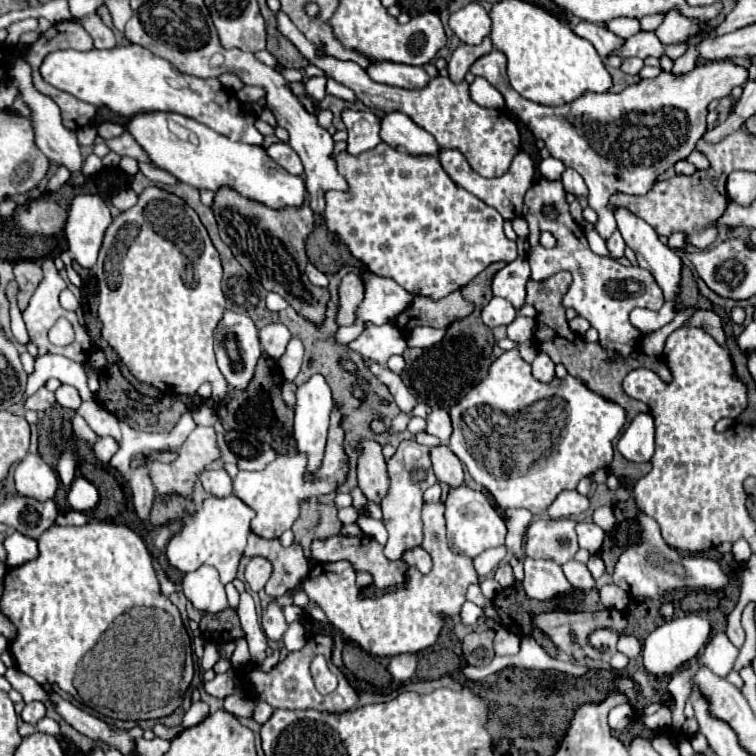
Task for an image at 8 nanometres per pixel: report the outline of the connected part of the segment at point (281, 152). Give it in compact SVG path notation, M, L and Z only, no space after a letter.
M284 142L272 144L272 146L266 148L266 152L268 152L268 156L270 156L272 160L276 160L284 170L288 170L288 172L292 172L292 174L298 174L298 176L304 172L304 166L302 166L300 156L298 156L288 144L284 144Z

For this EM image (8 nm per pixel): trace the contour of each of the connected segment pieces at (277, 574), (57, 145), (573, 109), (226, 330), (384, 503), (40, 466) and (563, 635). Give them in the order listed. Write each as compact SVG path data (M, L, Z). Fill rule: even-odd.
M256 534L248 536L244 556L247 558L262 556L274 564L272 578L266 584L266 594L272 598L296 590L296 586L300 586L300 582L308 576L310 570L308 560L304 558L304 552L298 544L284 548L278 540L264 540Z
M16 56L14 62L12 62L12 68L10 68L10 76L12 76L12 82L16 84L16 88L20 90L22 98L28 102L28 106L32 108L32 124L34 124L34 132L36 132L36 144L38 148L52 160L56 162L58 166L66 166L70 172L80 172L82 168L82 156L80 156L80 146L78 146L78 138L76 138L76 132L64 128L62 120L60 120L60 108L56 106L54 100L50 100L48 96L36 92L32 88L32 78L28 76L28 62L22 58L22 56Z
M492 50L488 56L478 58L470 72L486 78L504 96L506 108L516 114L536 138L546 142L548 152L584 178L590 188L588 204L598 214L594 230L604 240L608 240L608 236L616 230L608 198L616 190L636 196L648 194L658 176L672 168L678 160L686 160L696 148L696 142L706 132L708 104L714 98L728 96L734 86L742 86L748 80L748 72L738 64L704 62L684 76L662 72L658 78L640 80L620 94L588 94L572 104L552 108L532 104L518 92L512 92L506 74L506 56L500 50ZM612 172L616 172L620 180L616 180Z
M232 310L224 312L224 318L218 322L214 330L214 352L218 360L218 368L228 380L232 388L246 390L252 376L254 376L254 366L262 354L260 350L260 340L258 340L258 328L252 324L252 320L244 314L236 314Z
M414 440L400 442L396 454L386 462L386 466L388 466L390 488L388 488L388 494L380 500L382 518L388 530L388 542L384 546L384 556L388 560L400 560L406 550L422 544L422 520L420 520L420 510L424 504L422 494L426 488L436 484L436 476L432 472L430 448L420 446Z
M28 452L24 460L14 470L16 490L22 496L30 496L36 500L48 500L54 498L58 488L58 476L56 472L42 460L38 452Z
M602 610L600 614L598 612L576 612L576 614L572 614L572 612L546 612L540 616L534 616L534 626L538 626L542 632L546 632L552 638L552 642L558 646L558 650L564 650L572 658L590 656L590 658L602 660L602 654L590 646L588 636L598 628L608 628L608 630L622 634L626 628L626 618L618 610Z

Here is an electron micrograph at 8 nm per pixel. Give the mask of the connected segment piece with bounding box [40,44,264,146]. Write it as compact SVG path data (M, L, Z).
M132 44L116 46L112 50L90 52L56 50L46 56L44 64L40 66L40 74L54 88L64 90L98 108L106 106L124 118L148 112L176 112L210 126L212 130L220 132L230 140L254 146L264 144L264 136L254 126L254 114L248 114L244 110L244 104L238 100L236 92L224 88L216 78L200 80L182 74L172 68L168 60L154 56L144 46Z

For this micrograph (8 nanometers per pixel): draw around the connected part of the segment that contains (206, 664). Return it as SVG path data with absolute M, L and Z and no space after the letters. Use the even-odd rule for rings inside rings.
M206 644L204 646L204 656L202 656L200 660L200 667L202 670L210 670L216 662L220 660L220 652L218 652L218 646L214 646L214 644Z

